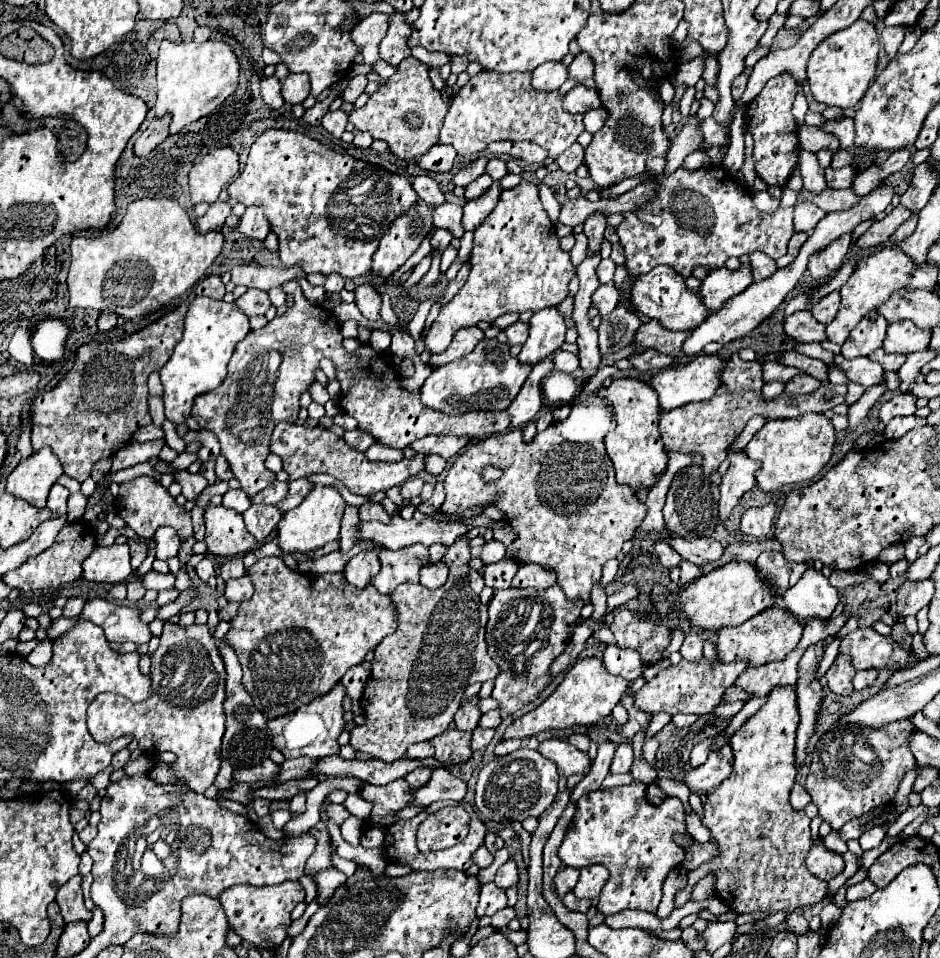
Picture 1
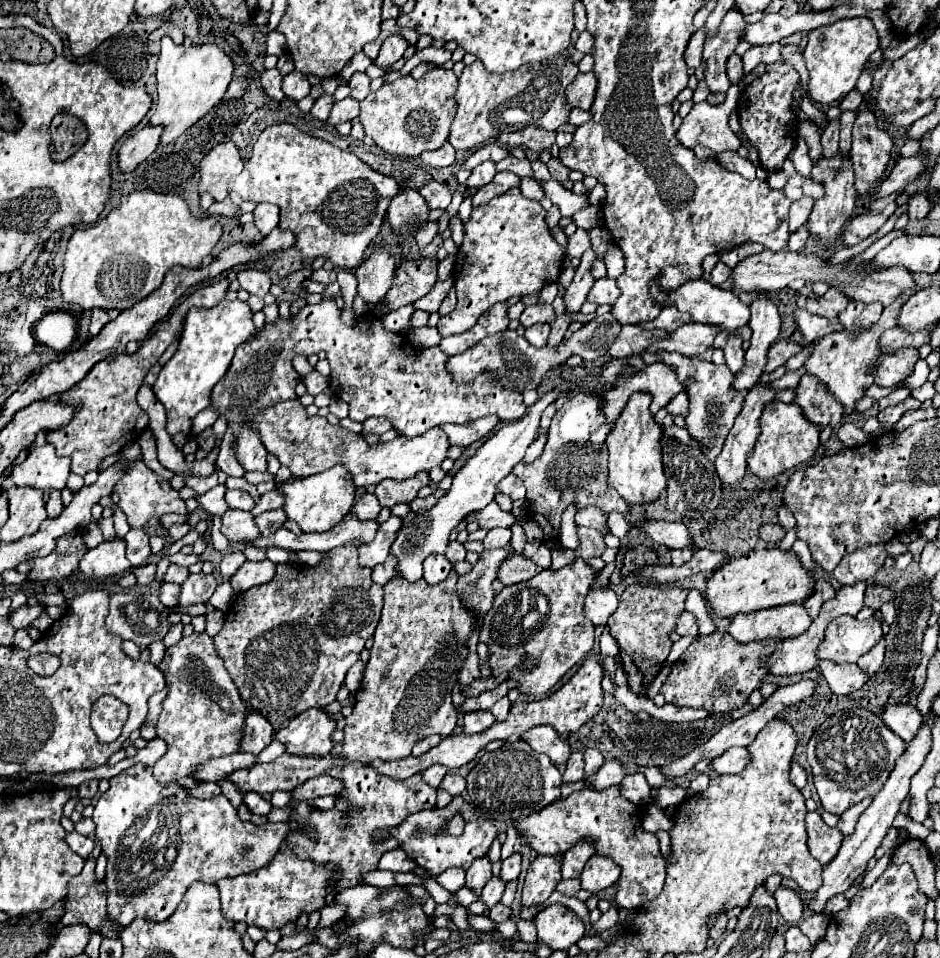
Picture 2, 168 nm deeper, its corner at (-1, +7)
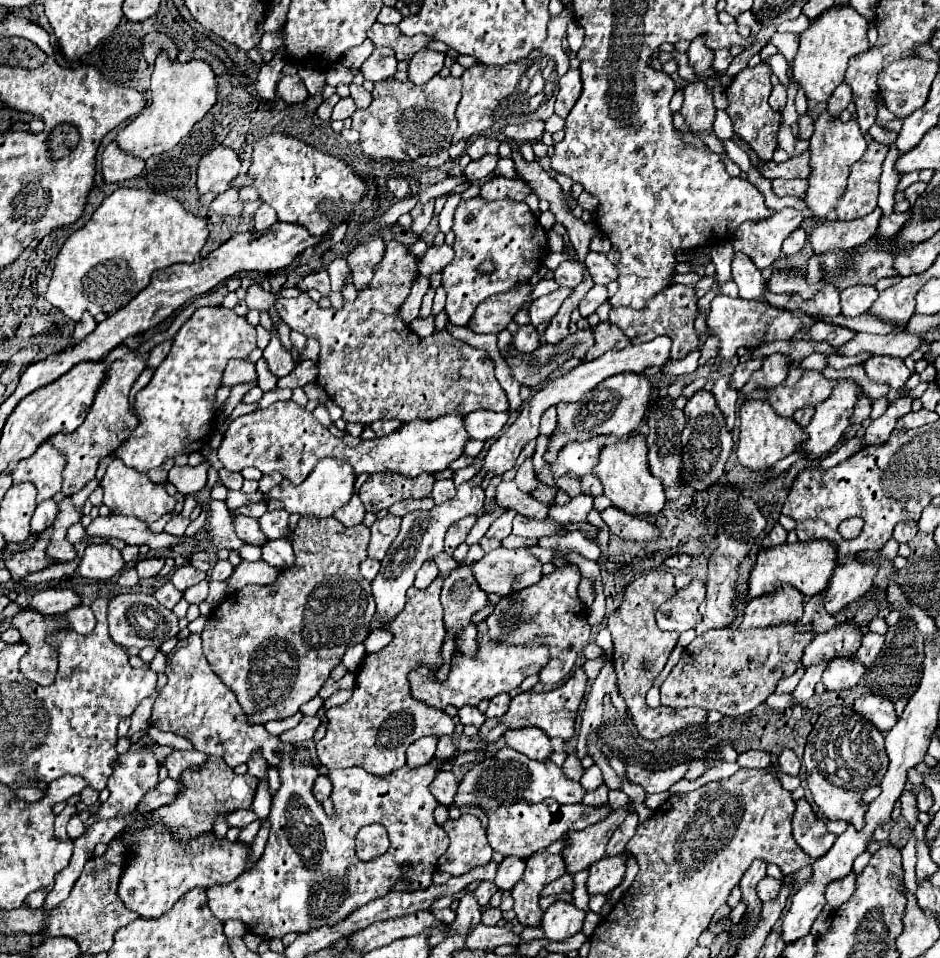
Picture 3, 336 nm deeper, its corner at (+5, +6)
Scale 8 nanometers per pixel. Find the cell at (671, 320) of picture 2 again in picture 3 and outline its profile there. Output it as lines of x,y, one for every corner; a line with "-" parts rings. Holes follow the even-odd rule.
672,284
665,290
661,290
661,294
657,294
657,298
653,298
653,302
649,302
649,306
645,306
645,310
613,308
609,314
609,322
619,326
633,344
641,344
641,342
653,340
657,336
673,338
673,358
671,360
679,360
679,358
685,358
687,352
695,350
697,342
699,342
697,332
693,328
693,322
697,318
698,300
698,297
693,294
693,290
685,284

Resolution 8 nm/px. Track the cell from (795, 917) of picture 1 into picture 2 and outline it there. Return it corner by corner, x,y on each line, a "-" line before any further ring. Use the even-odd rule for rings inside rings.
779,885
773,893
775,901
777,901
777,909
783,915
785,921
789,923
799,923
801,913
803,913
803,903
799,899
799,895
793,889
787,889
783,885

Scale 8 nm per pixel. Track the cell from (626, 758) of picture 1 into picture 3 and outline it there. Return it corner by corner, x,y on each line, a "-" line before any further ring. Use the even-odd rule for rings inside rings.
603,782
597,790
587,790
587,792
585,792
583,804
589,804
589,806
601,806
601,804
607,802
607,792
609,792
609,788
607,788
607,784

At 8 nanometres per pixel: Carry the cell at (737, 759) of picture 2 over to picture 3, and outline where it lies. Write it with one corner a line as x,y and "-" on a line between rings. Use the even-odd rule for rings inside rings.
747,750
739,754
737,764
741,768
767,768
771,764
771,756
763,750

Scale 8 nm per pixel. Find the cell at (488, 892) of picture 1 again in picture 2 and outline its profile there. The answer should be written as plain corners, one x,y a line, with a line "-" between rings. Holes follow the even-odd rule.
493,877
493,879
487,881
487,885
483,887
481,901
483,901
487,907
493,907
493,905
499,903
503,891
505,891
505,883
501,881
501,877

